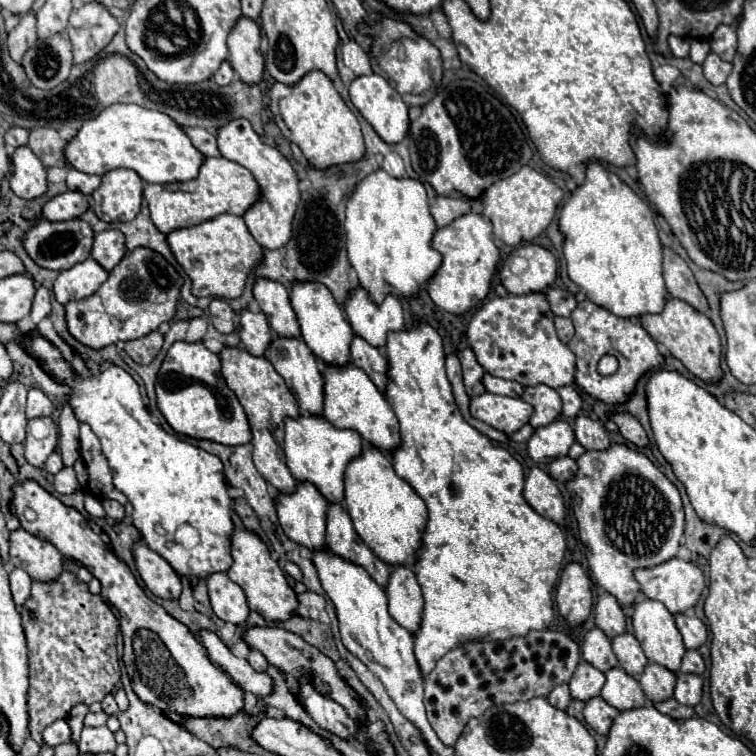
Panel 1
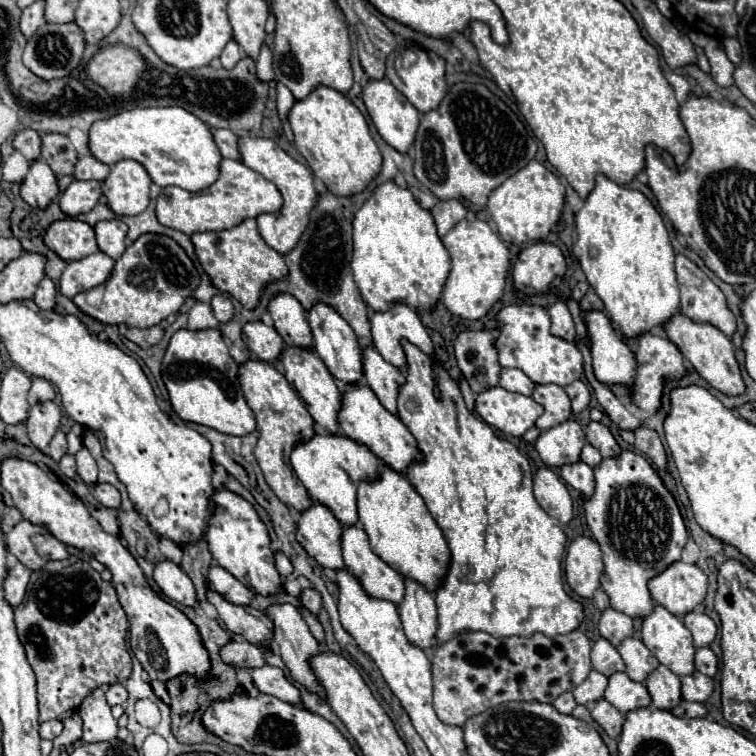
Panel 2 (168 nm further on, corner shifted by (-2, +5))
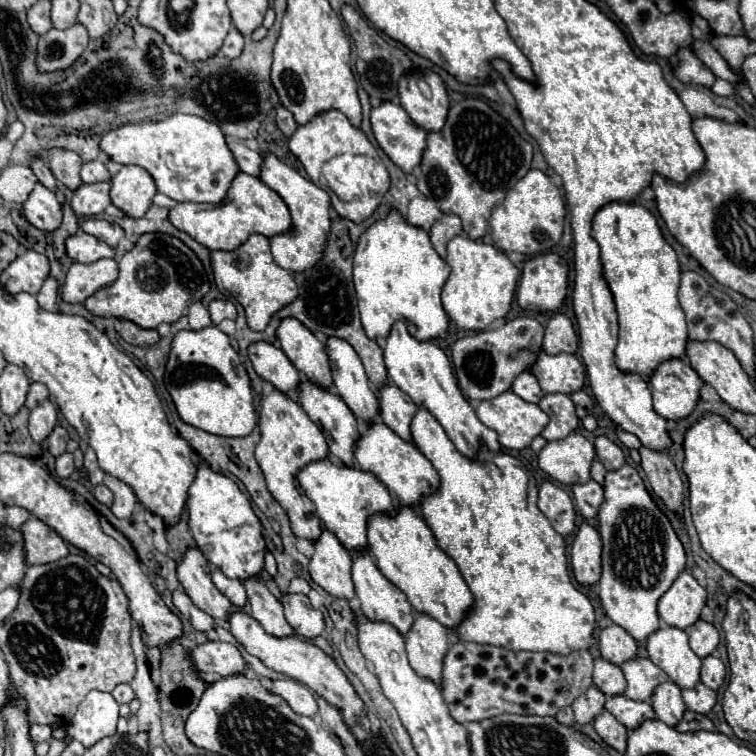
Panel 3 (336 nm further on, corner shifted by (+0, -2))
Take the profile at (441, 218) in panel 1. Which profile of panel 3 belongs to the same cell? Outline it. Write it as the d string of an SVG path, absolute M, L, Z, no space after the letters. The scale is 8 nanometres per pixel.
M441 215L441 219L431 227L429 231L429 237L431 237L431 243L435 247L435 251L439 253L439 257L445 257L445 247L447 243L461 235L463 229L461 229L461 219L457 215Z

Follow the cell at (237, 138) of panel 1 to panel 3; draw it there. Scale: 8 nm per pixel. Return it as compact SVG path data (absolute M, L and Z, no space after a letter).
M265 155L261 165L261 181L281 195L293 217L293 227L287 233L271 237L271 253L275 257L275 263L291 273L311 269L317 261L321 261L321 253L325 253L325 241L329 239L331 199L327 191L323 191L313 181L305 179L303 175L281 163L275 155Z

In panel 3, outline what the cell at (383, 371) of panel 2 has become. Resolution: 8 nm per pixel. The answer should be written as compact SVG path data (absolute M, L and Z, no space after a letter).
M385 385L379 395L381 403L381 419L383 423L393 429L401 439L413 443L411 437L411 419L417 413L417 405L411 401L409 395L405 395L395 385Z

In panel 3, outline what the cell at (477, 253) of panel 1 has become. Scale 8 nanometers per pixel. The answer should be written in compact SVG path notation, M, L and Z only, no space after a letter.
M457 235L447 245L445 261L451 267L451 275L443 285L441 301L447 315L461 329L483 331L495 319L501 319L509 313L519 271L501 251L483 241L473 241L467 235Z

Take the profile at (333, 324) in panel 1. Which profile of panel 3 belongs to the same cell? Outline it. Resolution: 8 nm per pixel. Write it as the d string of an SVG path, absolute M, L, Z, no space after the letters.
M333 337L327 339L327 353L335 391L363 425L371 425L379 415L379 397L369 387L369 379L355 349L347 341Z

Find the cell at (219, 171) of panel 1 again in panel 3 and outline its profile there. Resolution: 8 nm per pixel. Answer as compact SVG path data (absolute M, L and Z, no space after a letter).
M239 173L235 177L225 201L219 203L217 207L201 209L195 203L179 203L177 207L171 209L169 219L177 229L189 233L193 239L209 247L211 251L233 251L239 245L243 245L247 237L253 233L261 233L271 239L291 229L291 213L285 201L261 179L251 177L247 173Z

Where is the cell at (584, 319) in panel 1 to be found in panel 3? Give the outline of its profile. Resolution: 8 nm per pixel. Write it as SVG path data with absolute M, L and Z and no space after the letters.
M671 359L657 367L649 379L653 407L665 419L683 419L697 407L699 391L705 385L685 359Z

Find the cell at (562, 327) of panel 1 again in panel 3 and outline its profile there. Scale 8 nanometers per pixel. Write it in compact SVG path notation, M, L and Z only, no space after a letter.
M555 313L545 327L545 339L543 339L543 351L549 355L557 353L575 353L579 347L579 337L575 333L573 323L561 315Z

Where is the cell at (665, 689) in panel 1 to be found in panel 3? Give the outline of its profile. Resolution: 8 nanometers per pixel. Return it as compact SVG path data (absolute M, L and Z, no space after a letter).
M673 681L661 683L655 689L655 693L651 697L651 705L657 713L657 719L665 721L671 727L675 727L685 713L685 703L681 699L681 689Z

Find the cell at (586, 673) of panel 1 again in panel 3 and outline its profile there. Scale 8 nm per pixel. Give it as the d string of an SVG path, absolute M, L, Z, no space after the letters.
M591 687L585 695L577 697L575 703L571 705L575 713L575 721L579 725L593 721L603 711L603 705L605 705L605 695L597 687Z

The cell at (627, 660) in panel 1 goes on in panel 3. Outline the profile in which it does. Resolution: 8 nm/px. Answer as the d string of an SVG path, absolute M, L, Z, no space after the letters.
M633 659L621 665L625 679L627 679L627 689L625 697L633 701L649 701L655 687L669 681L667 673L659 669L651 659Z

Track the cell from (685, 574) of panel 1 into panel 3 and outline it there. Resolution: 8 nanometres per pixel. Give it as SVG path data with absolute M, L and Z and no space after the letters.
M683 571L669 591L659 599L659 617L665 625L687 629L699 619L705 599L705 589L695 581L693 575Z

